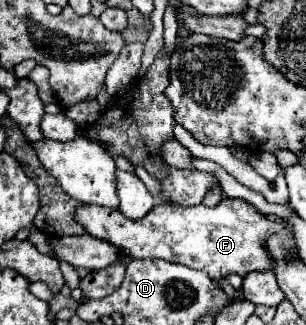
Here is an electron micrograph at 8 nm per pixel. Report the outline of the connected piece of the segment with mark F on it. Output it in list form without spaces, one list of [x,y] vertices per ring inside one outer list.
[[[230,197],[222,199],[222,203],[212,209],[206,205],[154,205],[152,211],[138,221],[126,219],[118,209],[80,205],[76,207],[76,221],[88,235],[108,241],[128,259],[164,259],[170,263],[180,263],[190,269],[206,271],[212,281],[220,281],[230,273],[246,277],[252,271],[272,269],[274,261],[264,249],[264,241],[282,229],[282,223],[264,219],[264,215],[250,203]]]

